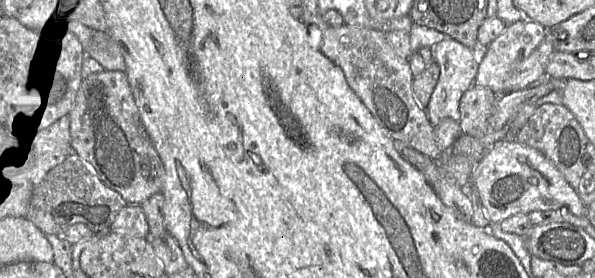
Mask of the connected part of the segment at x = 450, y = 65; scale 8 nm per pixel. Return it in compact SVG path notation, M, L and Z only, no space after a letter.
M447 37L433 45L431 51L434 55L435 63L440 68L440 75L425 110L430 123L435 126L445 118L452 118L456 121L460 119L459 103L464 92L474 85L479 66L480 49L479 47L467 47Z

